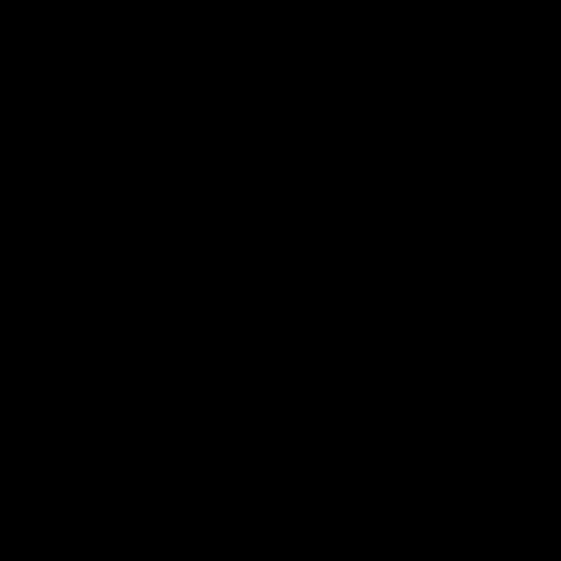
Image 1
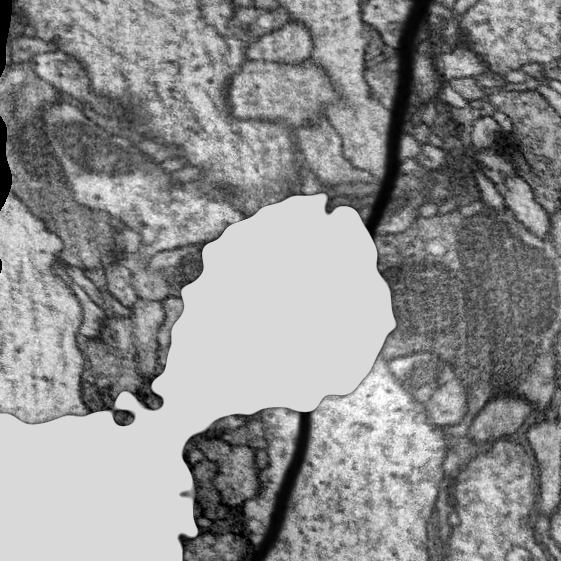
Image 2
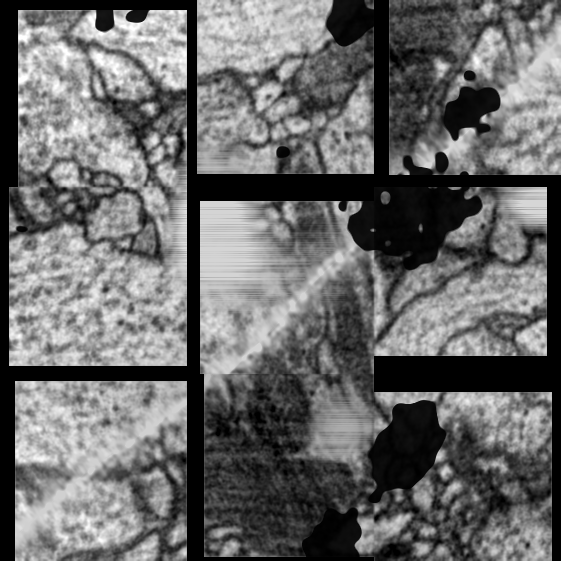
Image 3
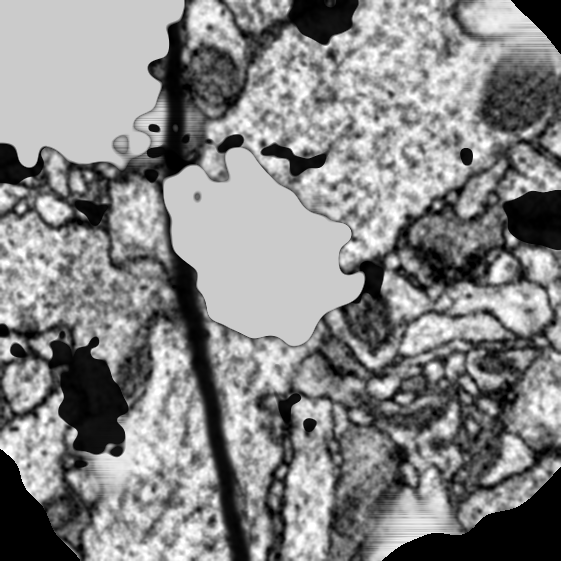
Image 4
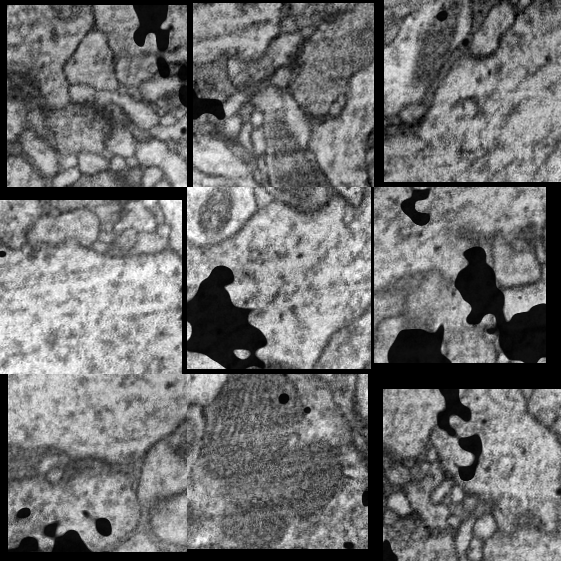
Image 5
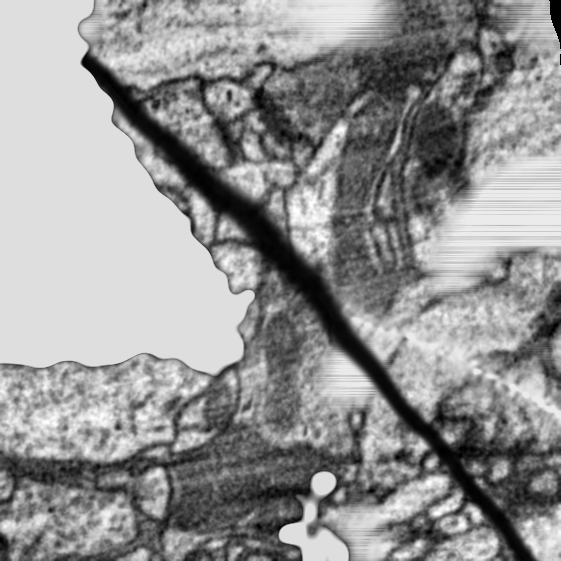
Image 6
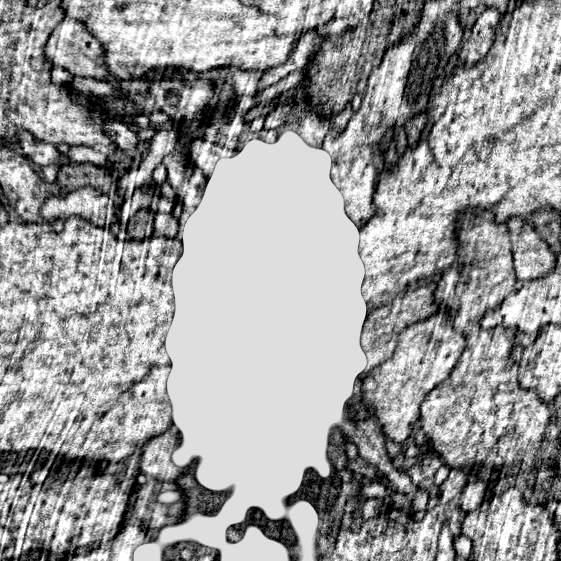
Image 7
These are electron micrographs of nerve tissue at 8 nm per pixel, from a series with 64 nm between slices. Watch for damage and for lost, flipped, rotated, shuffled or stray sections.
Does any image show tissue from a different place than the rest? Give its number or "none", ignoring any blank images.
none

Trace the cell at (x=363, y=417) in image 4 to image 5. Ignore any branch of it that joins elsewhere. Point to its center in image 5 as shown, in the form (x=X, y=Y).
(x=399, y=76)

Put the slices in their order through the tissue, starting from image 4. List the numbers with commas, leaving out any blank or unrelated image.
4, 5, 7, 2, 3, 6

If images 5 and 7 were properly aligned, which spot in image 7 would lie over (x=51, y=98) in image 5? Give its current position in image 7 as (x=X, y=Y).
(x=27, y=83)

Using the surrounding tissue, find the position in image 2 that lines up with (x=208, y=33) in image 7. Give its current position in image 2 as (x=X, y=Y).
(x=39, y=352)

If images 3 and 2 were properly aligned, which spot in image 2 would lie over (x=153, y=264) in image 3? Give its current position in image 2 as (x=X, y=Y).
(x=284, y=425)

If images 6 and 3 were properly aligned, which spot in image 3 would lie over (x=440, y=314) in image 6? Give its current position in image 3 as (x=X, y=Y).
(x=463, y=282)

